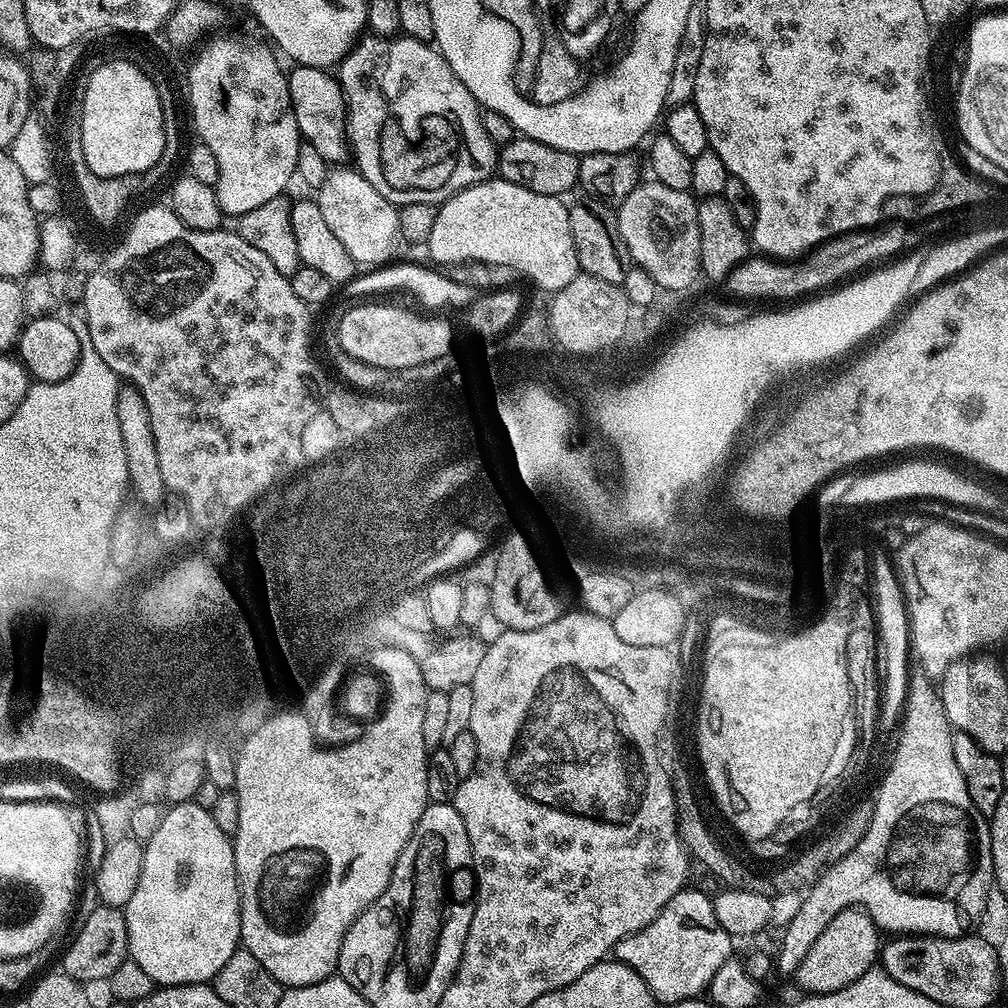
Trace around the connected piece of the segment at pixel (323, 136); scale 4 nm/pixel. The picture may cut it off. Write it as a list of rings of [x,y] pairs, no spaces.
[[[296,66],[293,69],[287,73],[288,89],[301,137],[327,162],[342,159],[346,156],[346,109],[339,79],[323,68]]]

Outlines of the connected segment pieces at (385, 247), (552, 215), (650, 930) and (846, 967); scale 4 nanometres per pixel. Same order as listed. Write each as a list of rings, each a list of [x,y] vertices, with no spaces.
[[[355,169],[329,171],[321,188],[317,189],[316,201],[329,229],[337,235],[346,252],[364,268],[383,267],[393,263],[404,243],[398,230],[399,209],[366,182]]]
[[[489,178],[464,188],[437,207],[434,230],[430,230],[426,251],[432,255],[431,263],[436,266],[468,261],[495,266],[499,260],[546,260],[546,248],[570,248],[569,205],[564,203],[559,196],[534,194],[534,190],[514,186],[514,182]]]
[[[682,890],[674,894],[670,902],[666,902],[654,922],[619,940],[614,949],[614,956],[621,964],[630,966],[630,970],[634,970],[643,978],[661,1005],[671,1006],[674,1002],[699,997],[707,989],[714,974],[718,973],[718,968],[733,955],[732,943],[733,937],[719,925],[718,918],[715,917],[713,897],[695,890]]]
[[[859,907],[844,908],[826,926],[817,942],[796,970],[795,979],[810,994],[832,993],[842,989],[873,969],[879,957],[880,930],[866,911]]]

